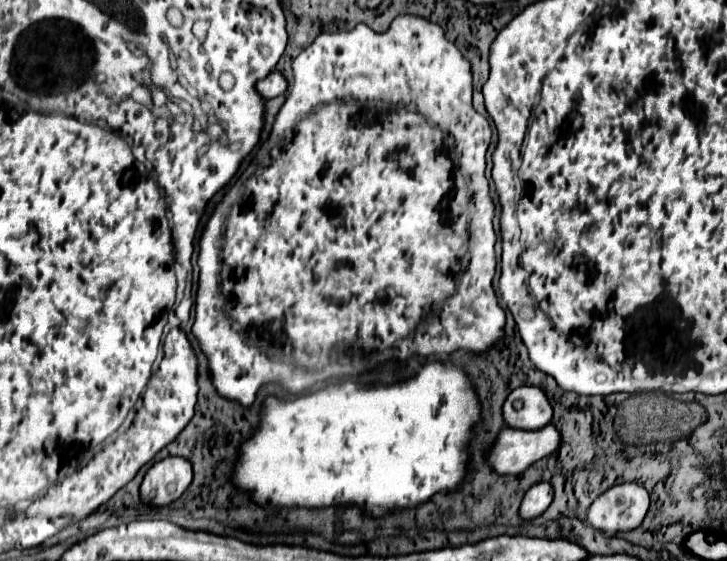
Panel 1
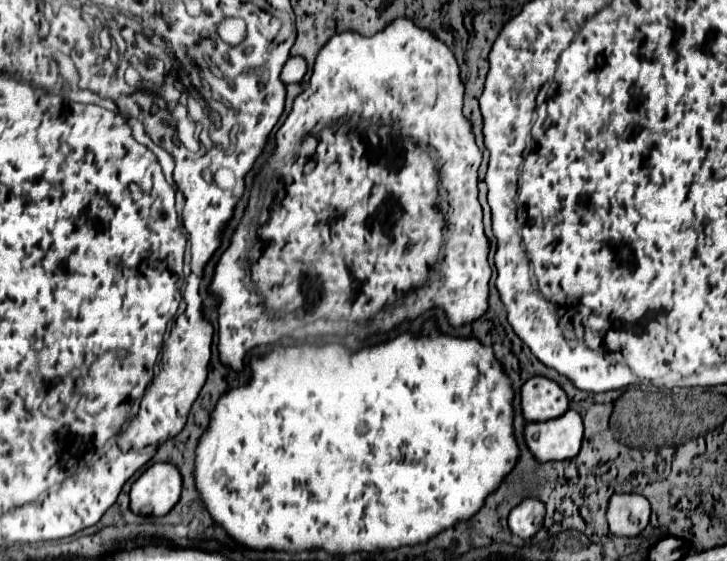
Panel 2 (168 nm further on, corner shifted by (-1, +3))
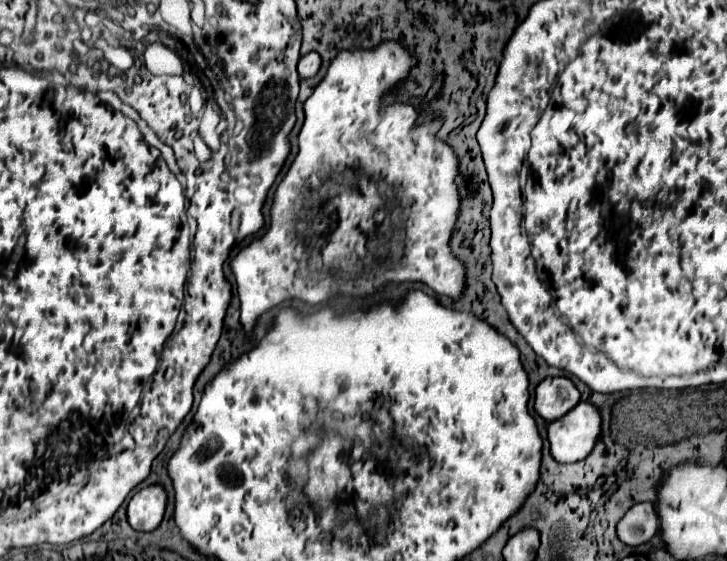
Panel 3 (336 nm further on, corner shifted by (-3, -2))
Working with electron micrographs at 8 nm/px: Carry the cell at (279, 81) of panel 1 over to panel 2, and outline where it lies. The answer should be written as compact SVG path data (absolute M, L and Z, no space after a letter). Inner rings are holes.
M291 57L291 59L285 63L283 71L281 71L281 79L283 79L285 85L289 85L289 83L299 83L305 73L307 73L307 63L305 63L305 59L301 59L301 57Z

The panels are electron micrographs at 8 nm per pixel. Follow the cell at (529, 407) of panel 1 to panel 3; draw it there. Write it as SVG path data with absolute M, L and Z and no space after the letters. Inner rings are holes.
M545 378L535 388L535 412L547 420L563 418L579 402L579 390L569 378Z

